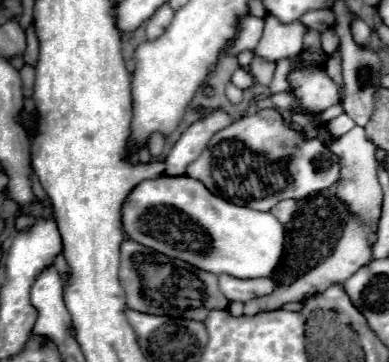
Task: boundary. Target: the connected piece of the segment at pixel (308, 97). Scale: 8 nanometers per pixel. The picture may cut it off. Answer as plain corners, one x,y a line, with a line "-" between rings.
294,65
288,73
288,83
292,87
292,95
298,99
304,111
322,111
338,105
342,99
340,85
336,85
322,65
306,69

